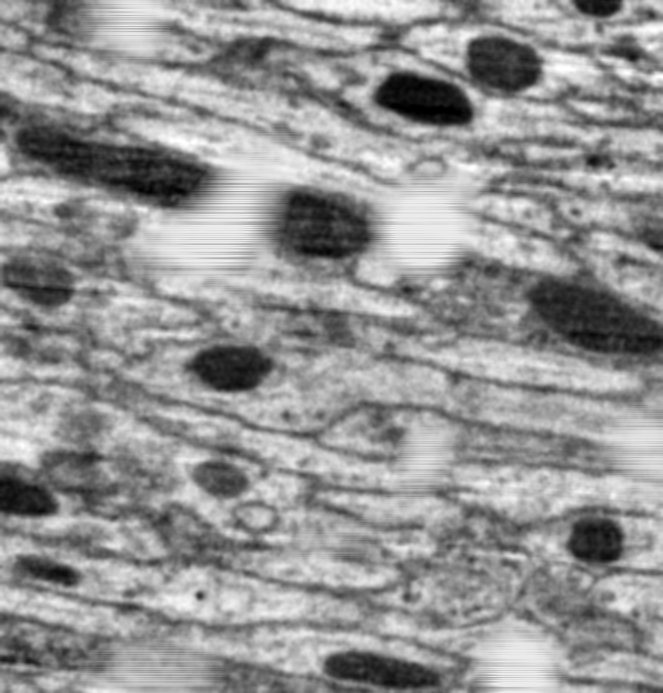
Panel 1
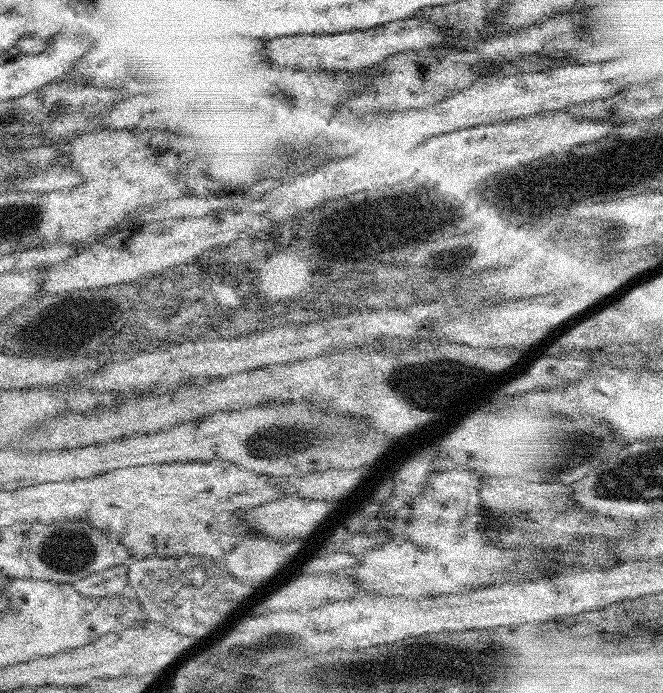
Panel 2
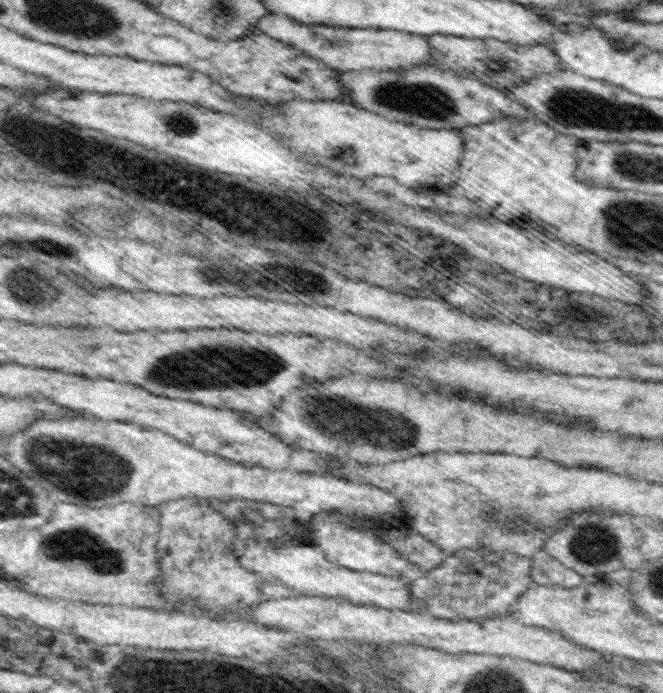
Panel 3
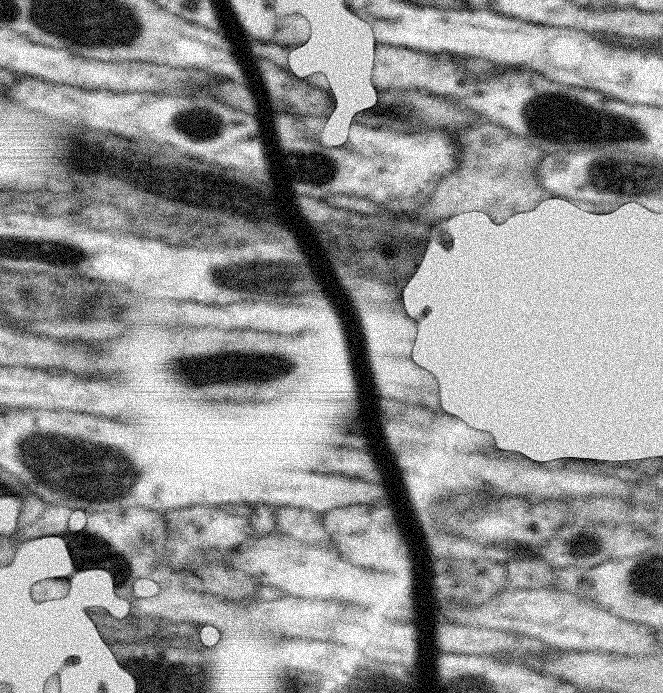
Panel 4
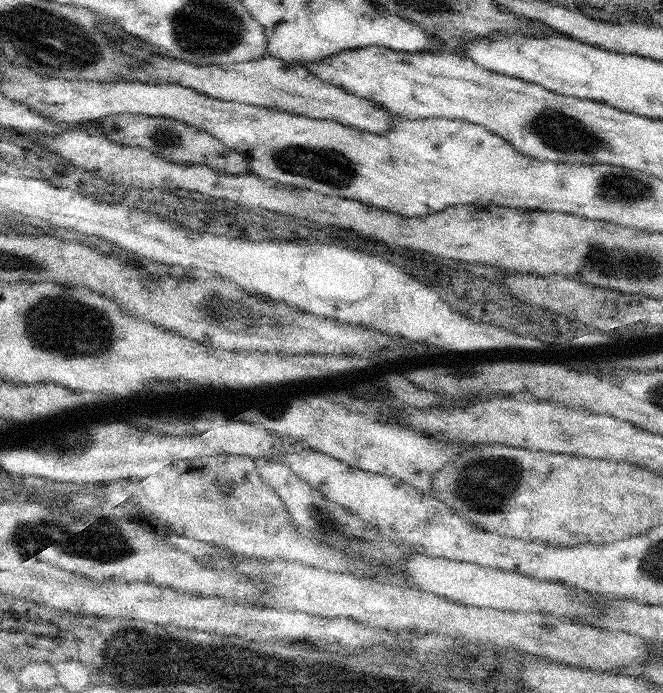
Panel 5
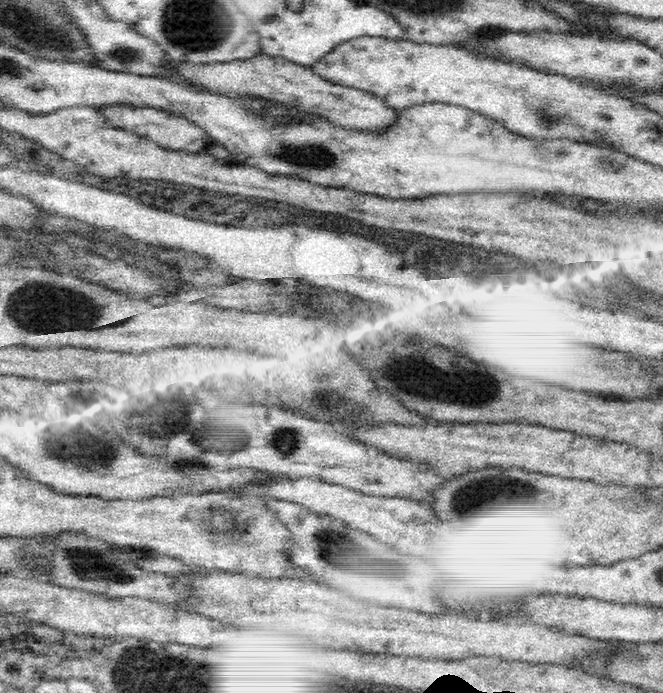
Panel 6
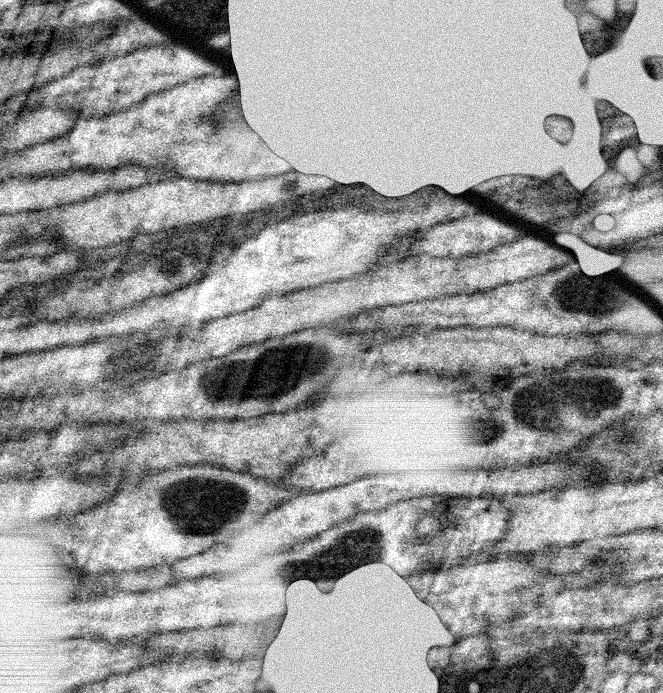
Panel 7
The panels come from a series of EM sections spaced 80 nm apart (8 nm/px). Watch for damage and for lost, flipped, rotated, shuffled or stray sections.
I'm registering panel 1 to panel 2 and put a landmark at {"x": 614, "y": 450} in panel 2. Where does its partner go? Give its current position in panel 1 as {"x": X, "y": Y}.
{"x": 30, "y": 466}

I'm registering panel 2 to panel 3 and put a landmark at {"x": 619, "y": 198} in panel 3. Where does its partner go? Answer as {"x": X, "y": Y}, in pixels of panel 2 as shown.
{"x": 37, "y": 198}

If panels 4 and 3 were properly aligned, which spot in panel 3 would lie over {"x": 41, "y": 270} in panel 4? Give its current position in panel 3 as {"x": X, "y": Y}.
{"x": 38, "y": 266}

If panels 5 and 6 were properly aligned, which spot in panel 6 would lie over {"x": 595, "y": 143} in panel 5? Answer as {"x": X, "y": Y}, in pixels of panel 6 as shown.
{"x": 582, "y": 123}

